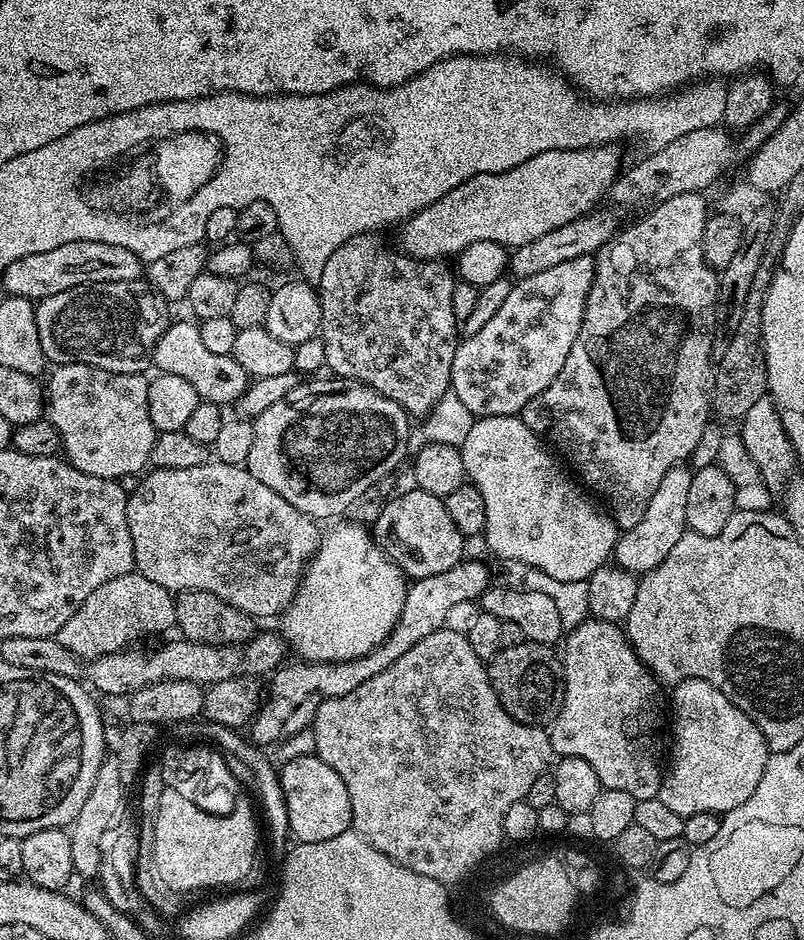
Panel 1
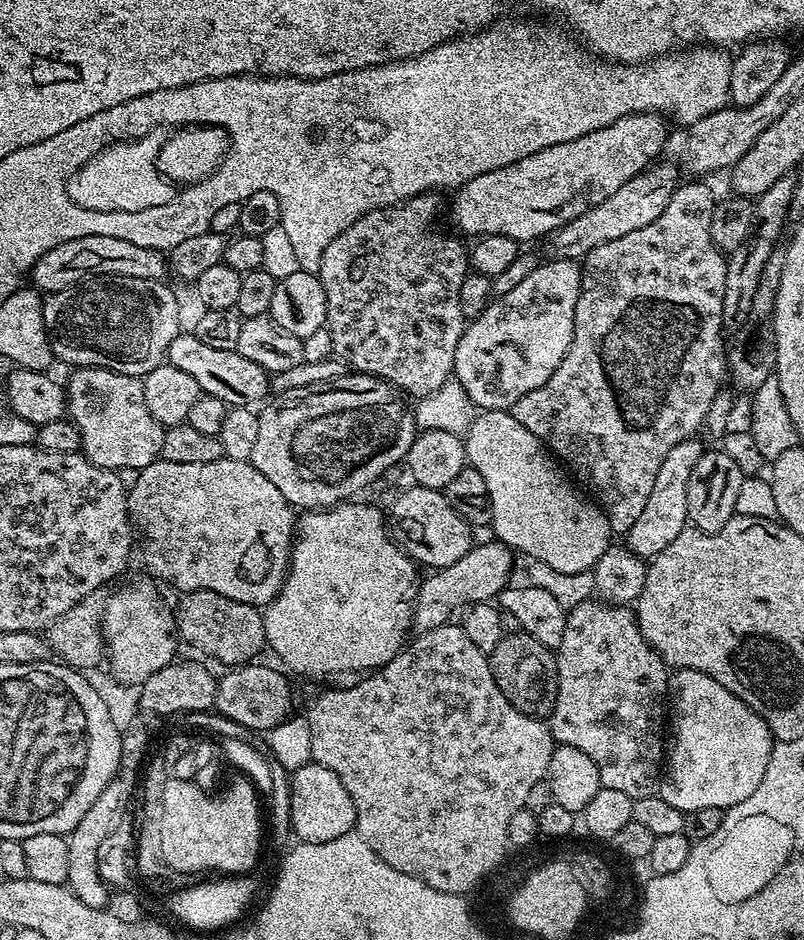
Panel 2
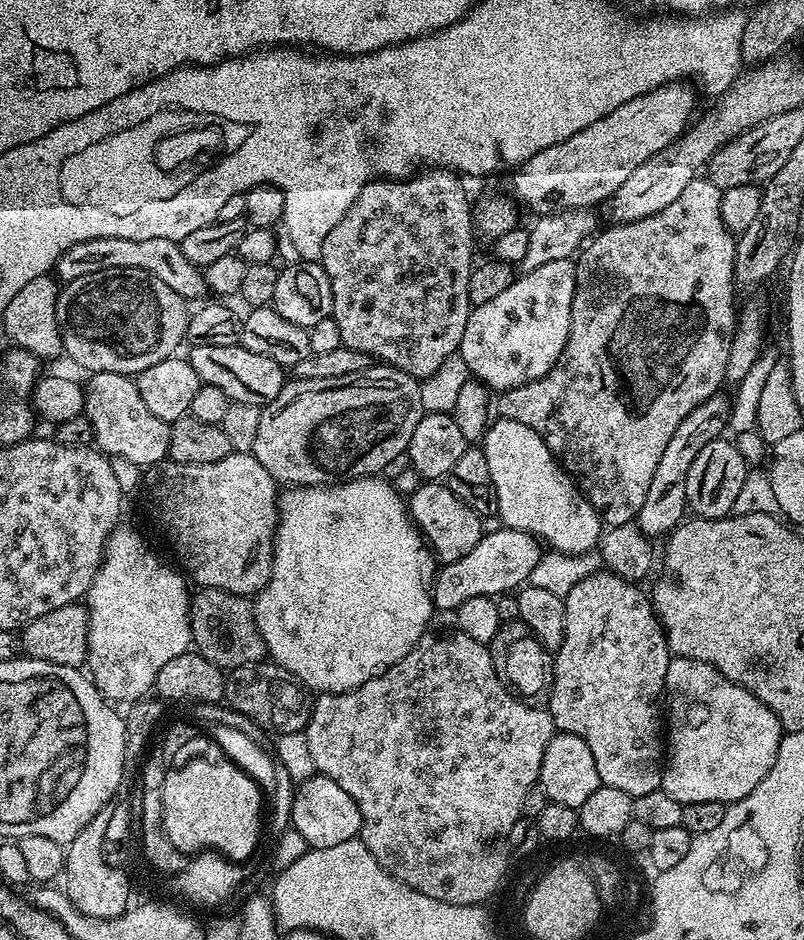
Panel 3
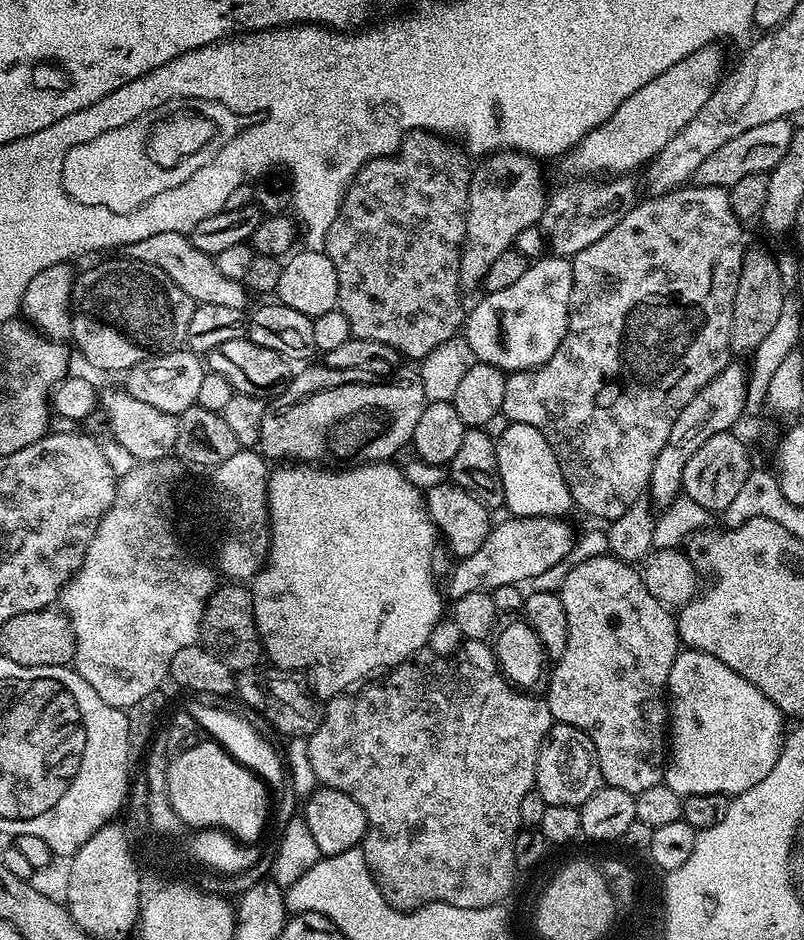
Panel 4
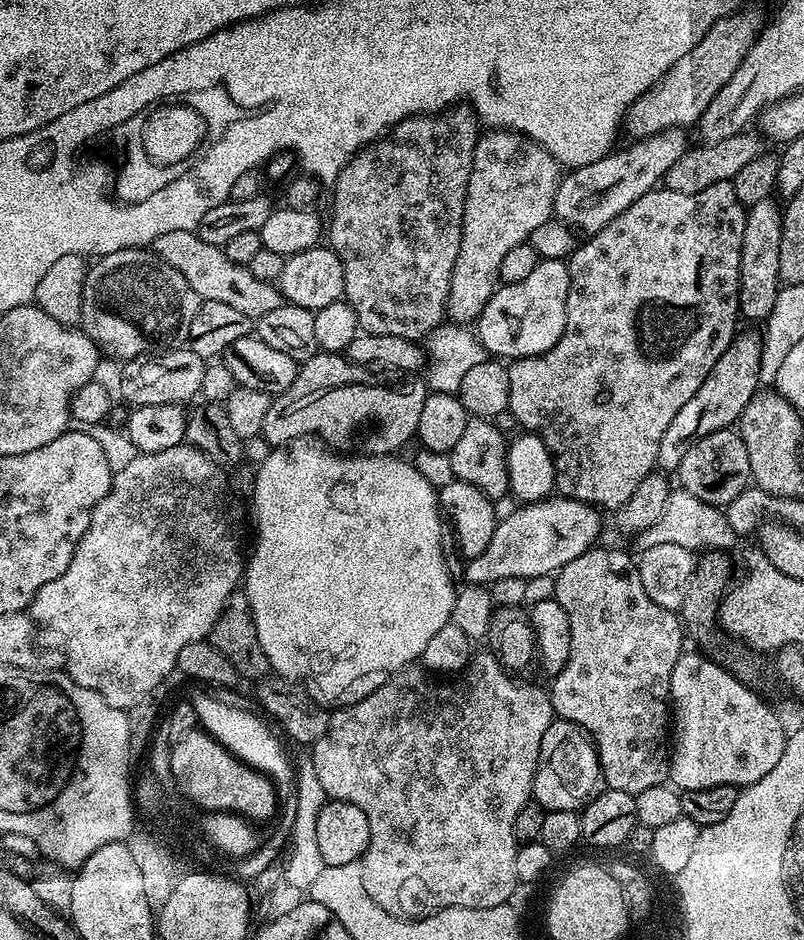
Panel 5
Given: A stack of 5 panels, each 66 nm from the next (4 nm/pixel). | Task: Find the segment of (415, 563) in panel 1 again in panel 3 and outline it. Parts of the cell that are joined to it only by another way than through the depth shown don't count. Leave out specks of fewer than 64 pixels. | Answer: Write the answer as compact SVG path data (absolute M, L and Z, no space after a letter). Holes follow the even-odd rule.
M424 482L416 488L406 500L408 515L411 516L413 524L416 525L421 537L426 541L427 547L436 551L440 562L449 564L462 554L470 554L474 546L484 537L486 531L485 521L458 494L448 489L444 482Z

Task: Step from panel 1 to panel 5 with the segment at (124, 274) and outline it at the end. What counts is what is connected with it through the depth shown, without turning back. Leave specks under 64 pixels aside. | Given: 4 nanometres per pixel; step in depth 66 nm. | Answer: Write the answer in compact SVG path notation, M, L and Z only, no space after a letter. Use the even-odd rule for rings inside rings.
M170 230L170 234L162 234L152 241L150 248L161 260L170 262L170 266L174 266L186 282L190 282L201 301L226 302L226 306L234 306L234 310L242 310L242 314L250 318L268 314L282 303L279 287L275 283L254 278L247 266L230 262L223 247L202 242L199 231Z

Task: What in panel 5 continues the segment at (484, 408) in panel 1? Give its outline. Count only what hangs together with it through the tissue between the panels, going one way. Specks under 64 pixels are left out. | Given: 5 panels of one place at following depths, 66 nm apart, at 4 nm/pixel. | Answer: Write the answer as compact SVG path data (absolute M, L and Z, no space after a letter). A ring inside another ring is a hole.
M541 260L524 281L500 284L496 293L490 298L490 302L486 302L480 317L474 321L475 334L488 351L489 357L511 362L527 356L540 356L554 347L558 338L562 338L566 326L566 302L569 290L570 274L567 263L563 260Z

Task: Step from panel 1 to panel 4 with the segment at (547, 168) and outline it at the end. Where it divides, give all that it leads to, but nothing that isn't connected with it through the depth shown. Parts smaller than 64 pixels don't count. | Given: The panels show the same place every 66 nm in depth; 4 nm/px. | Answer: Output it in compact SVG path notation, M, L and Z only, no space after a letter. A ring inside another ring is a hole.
M719 47L700 48L694 54L674 62L670 70L658 74L642 90L630 94L600 128L590 130L572 149L570 159L576 174L630 174L634 168L643 169L679 131L683 130L706 100L714 94L725 75L724 56Z

